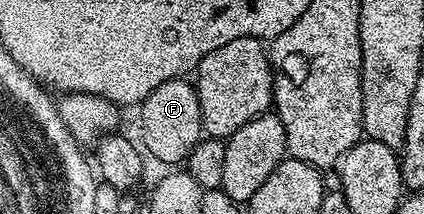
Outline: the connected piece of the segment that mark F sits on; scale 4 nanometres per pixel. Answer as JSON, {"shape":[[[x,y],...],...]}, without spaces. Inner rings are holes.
{"shape":[[[172,78],[171,80],[167,80],[167,82],[165,84],[159,84],[159,88],[155,88],[155,92],[151,92],[151,96],[147,96],[145,98],[145,101],[140,103],[140,106],[139,106],[139,111],[141,110],[141,138],[143,141],[145,141],[145,146],[144,146],[144,149],[147,151],[147,154],[148,154],[148,150],[149,149],[149,154],[151,157],[153,158],[158,158],[159,161],[161,162],[181,162],[181,163],[184,163],[186,161],[186,159],[188,159],[189,157],[189,153],[191,151],[193,151],[193,149],[195,148],[195,144],[197,142],[200,142],[202,137],[203,137],[203,131],[202,131],[202,128],[201,128],[201,109],[199,108],[199,96],[197,95],[197,88],[196,88],[196,85],[194,85],[194,83],[192,81],[189,81],[189,80],[186,80],[185,78]]]}

